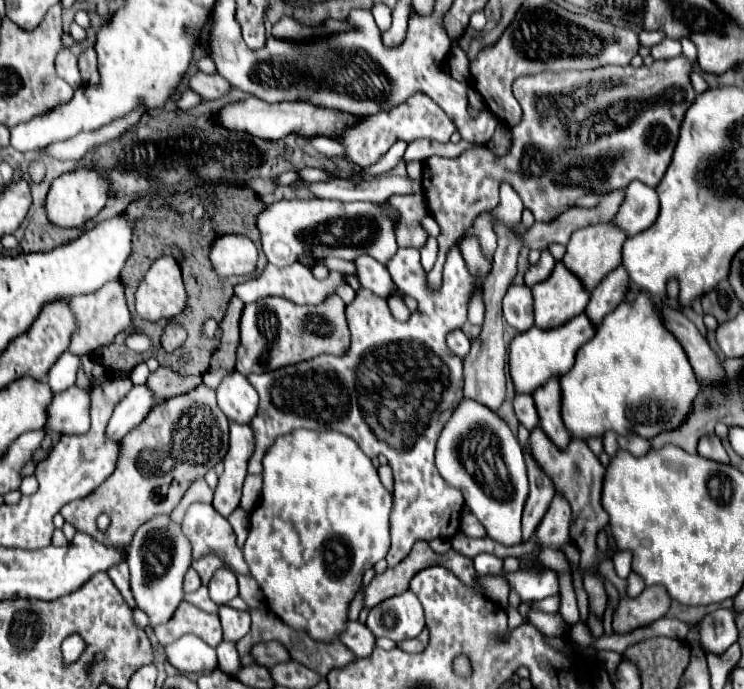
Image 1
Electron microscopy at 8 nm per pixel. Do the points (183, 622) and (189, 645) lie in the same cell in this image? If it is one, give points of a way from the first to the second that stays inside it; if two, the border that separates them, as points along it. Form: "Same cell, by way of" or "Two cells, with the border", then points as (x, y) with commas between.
Two cells, with the border (164, 646), (174, 643), (185, 635), (193, 634), (205, 641), (207, 645), (216, 648)

